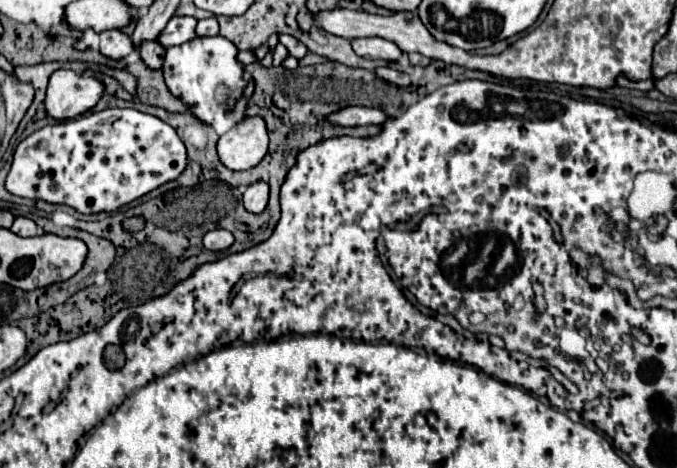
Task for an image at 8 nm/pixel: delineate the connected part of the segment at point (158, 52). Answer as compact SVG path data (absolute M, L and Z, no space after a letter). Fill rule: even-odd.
M142 41L138 45L138 51L144 59L144 63L152 69L160 69L162 63L164 63L164 55L166 55L166 49L158 43L158 41Z

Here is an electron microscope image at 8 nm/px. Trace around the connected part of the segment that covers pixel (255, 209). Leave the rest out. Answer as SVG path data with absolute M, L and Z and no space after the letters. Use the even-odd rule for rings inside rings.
M256 181L252 185L246 187L242 203L246 207L246 211L250 213L262 213L266 209L268 203L268 187L264 181Z

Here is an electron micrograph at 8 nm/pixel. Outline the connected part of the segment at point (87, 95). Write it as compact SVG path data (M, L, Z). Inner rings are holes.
M58 69L50 75L46 91L46 111L58 121L74 119L90 111L102 97L104 83L96 77Z

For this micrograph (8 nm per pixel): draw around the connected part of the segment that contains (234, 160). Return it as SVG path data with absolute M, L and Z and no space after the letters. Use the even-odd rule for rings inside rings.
M246 117L232 131L218 139L218 157L232 171L256 167L268 147L268 131L262 117Z

